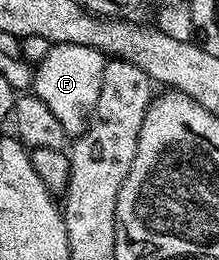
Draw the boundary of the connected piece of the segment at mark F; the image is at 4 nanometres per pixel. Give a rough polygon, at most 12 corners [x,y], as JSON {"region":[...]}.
{"region":[[55,43],[32,92],[69,137],[90,124],[107,61],[93,46]]}

